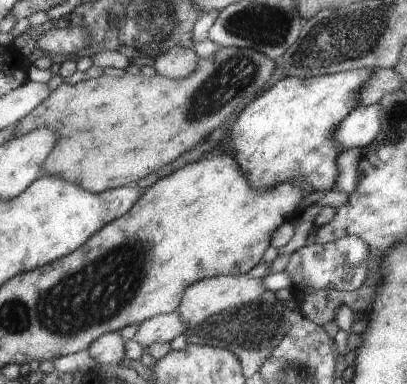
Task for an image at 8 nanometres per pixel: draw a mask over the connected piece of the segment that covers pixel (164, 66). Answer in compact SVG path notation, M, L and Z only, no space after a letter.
M180 45L155 60L154 67L161 75L180 80L192 76L199 67L201 58L194 49Z

